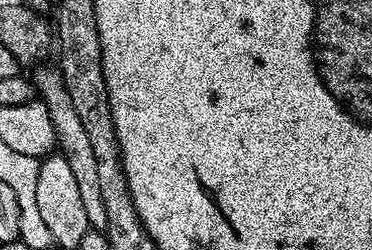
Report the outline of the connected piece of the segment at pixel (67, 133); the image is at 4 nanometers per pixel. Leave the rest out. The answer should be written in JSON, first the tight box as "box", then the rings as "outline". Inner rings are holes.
{"box":[33,66,107,232],"outline":[[[40,66],[35,69],[37,70],[35,73],[33,71],[33,86],[50,114],[50,120],[55,128],[57,147],[70,164],[91,229],[96,232],[107,231],[106,204],[102,200],[102,192],[99,191],[98,160],[94,157],[94,148],[91,147],[87,133],[82,127],[82,120],[79,119],[78,112],[70,101],[70,94],[66,92],[64,78],[59,69],[46,67]]]}

